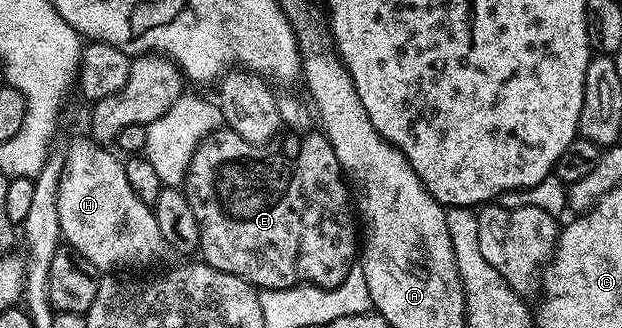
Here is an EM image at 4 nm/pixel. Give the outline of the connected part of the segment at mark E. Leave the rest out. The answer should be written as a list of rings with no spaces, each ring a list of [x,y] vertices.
[[[220,130],[204,137],[188,166],[185,191],[189,206],[193,206],[193,214],[197,214],[199,252],[205,263],[225,274],[233,274],[237,278],[246,280],[248,284],[259,290],[264,288],[291,288],[295,284],[315,284],[319,288],[335,288],[347,277],[351,265],[357,260],[357,216],[353,211],[353,200],[349,195],[343,170],[337,162],[337,154],[333,154],[333,146],[326,136],[322,134],[311,135],[304,135],[300,139],[304,140],[300,144],[293,145],[288,152],[267,152],[271,150],[245,142],[245,138],[241,138],[236,132],[230,130]]]

